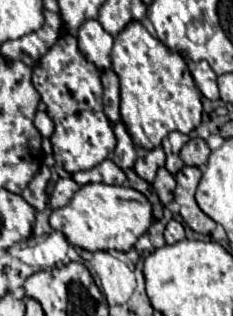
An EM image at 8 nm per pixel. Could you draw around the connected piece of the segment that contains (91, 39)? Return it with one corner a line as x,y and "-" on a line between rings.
89,20
81,26
81,32
77,32
77,42
85,60
95,64
99,72
111,68
113,36
107,34
97,20

